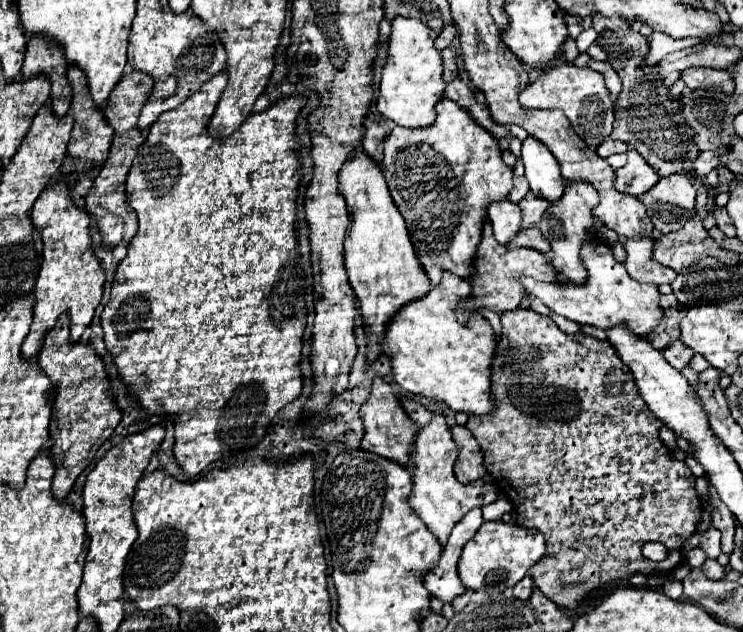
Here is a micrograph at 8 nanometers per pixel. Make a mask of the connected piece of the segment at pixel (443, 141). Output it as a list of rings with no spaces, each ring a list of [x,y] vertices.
[[[443,98],[435,106],[435,110],[437,110],[437,120],[431,128],[417,128],[417,130],[401,126],[393,128],[391,136],[385,138],[383,174],[391,198],[407,224],[413,248],[423,268],[429,270],[433,266],[439,270],[447,270],[451,274],[461,274],[461,278],[469,280],[475,274],[473,270],[475,248],[479,246],[481,240],[483,224],[487,220],[487,208],[493,202],[507,200],[513,188],[513,170],[503,162],[497,140],[485,128],[481,128],[473,118],[469,118],[469,112],[465,112],[449,98]]]

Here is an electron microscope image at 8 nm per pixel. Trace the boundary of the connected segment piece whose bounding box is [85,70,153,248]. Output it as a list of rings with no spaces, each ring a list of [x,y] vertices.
[[[129,70],[121,76],[119,84],[113,88],[111,96],[107,98],[107,104],[103,104],[103,112],[107,116],[107,122],[115,128],[115,138],[111,144],[113,148],[109,152],[109,158],[105,160],[101,172],[93,180],[93,186],[85,198],[85,208],[95,218],[97,228],[105,240],[105,246],[109,246],[109,248],[129,242],[137,232],[137,216],[131,210],[131,206],[125,204],[127,202],[125,200],[125,178],[127,178],[127,172],[137,156],[139,146],[147,138],[147,132],[139,130],[137,120],[139,120],[141,108],[145,106],[147,98],[151,96],[151,90],[153,90],[151,76],[147,76],[145,72],[139,72],[139,70]]]

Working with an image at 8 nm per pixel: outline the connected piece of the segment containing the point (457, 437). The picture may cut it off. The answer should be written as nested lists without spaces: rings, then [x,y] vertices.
[[[455,426],[453,428],[453,440],[459,446],[459,458],[455,462],[455,476],[459,482],[469,484],[487,474],[483,464],[483,452],[477,444],[477,440],[471,436],[467,428]]]

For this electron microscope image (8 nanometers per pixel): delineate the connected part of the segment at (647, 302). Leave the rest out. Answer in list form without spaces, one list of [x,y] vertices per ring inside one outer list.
[[[593,240],[585,242],[581,250],[583,264],[589,270],[589,280],[583,286],[575,286],[573,282],[563,282],[563,284],[547,284],[547,282],[537,282],[533,278],[521,278],[523,286],[527,288],[529,294],[537,296],[551,312],[557,312],[559,316],[573,320],[577,324],[589,324],[601,330],[613,328],[613,326],[627,326],[635,336],[645,338],[647,334],[653,332],[653,328],[661,322],[663,310],[659,306],[661,294],[655,284],[641,284],[633,280],[625,266],[619,264],[613,258],[613,252],[607,244]]]

